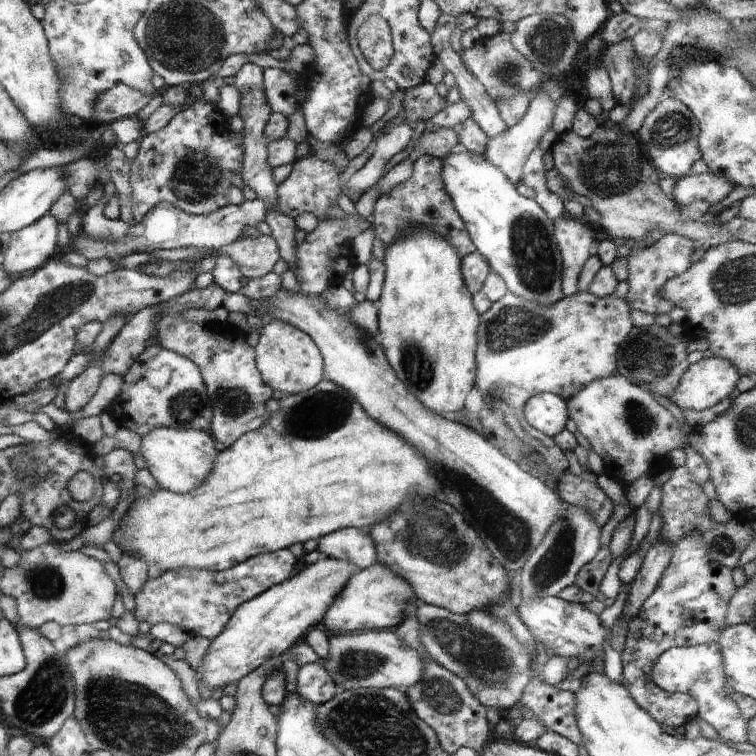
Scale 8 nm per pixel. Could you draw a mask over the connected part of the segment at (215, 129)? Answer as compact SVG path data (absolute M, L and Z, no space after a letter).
M201 100L176 112L164 128L148 133L140 140L137 156L131 162L129 183L132 188L132 218L139 221L158 205L172 205L191 215L205 215L228 206L232 178L241 172L244 160L243 141L228 128L228 116L216 104Z

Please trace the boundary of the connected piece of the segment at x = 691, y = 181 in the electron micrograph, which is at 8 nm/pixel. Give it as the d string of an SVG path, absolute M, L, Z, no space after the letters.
M713 172L690 174L679 178L670 197L678 206L690 206L696 201L706 201L712 205L720 203L730 191L737 185L733 185L728 178L716 176Z

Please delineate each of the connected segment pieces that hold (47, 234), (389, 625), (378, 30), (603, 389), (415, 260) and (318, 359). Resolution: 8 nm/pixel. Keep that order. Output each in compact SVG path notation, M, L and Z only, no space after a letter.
M49 213L14 231L1 267L13 278L45 266L56 252L58 221Z
M376 562L360 570L346 582L346 586L340 590L330 610L326 612L321 627L328 633L340 632L340 634L362 630L394 630L405 619L405 609L412 598L416 597L410 584L396 576L388 566Z
M378 14L368 16L357 32L361 54L374 70L384 70L393 55L391 30L388 22Z
M620 374L594 380L586 388L582 388L578 394L574 394L570 400L565 401L569 418L574 420L580 434L590 442L591 450L594 450L603 462L608 464L608 467L618 466L624 472L624 478L630 482L646 474L654 458L668 456L672 450L687 446L684 434L682 434L682 424L676 420L670 409L660 404L644 387L632 384Z
M424 226L408 230L385 249L385 279L378 300L378 331L384 354L396 376L426 408L443 417L453 417L464 409L464 400L477 377L474 346L479 315L472 308L472 294L464 284L462 256L452 248L448 238Z
M274 318L262 327L255 347L255 363L264 382L282 394L298 394L310 390L325 378L322 354L306 332L290 322Z

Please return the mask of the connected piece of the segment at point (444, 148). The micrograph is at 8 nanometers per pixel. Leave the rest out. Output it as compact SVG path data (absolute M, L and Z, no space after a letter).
M440 128L440 130L425 130L417 142L410 142L418 155L430 155L444 159L448 154L459 151L459 136L457 130Z

